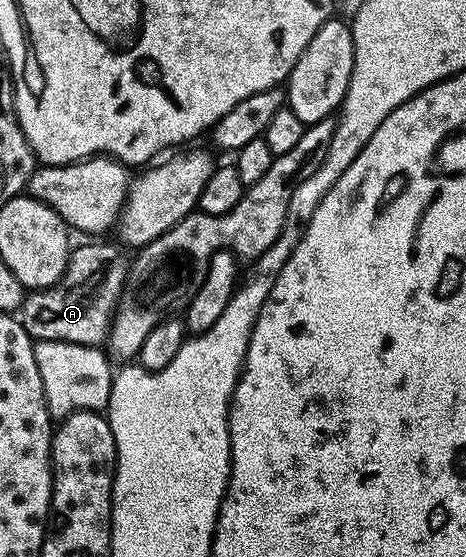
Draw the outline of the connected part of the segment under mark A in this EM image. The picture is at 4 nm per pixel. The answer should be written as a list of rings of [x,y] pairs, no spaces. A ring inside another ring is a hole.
[[[114,242],[115,244],[83,244],[74,249],[71,253],[71,259],[67,262],[67,268],[63,271],[62,278],[57,281],[53,286],[48,288],[37,288],[31,291],[28,291],[23,297],[23,305],[19,307],[17,313],[17,319],[27,333],[31,335],[32,341],[38,340],[49,340],[55,339],[60,340],[61,342],[69,343],[79,343],[99,346],[106,341],[107,333],[111,331],[111,322],[115,318],[116,311],[119,307],[119,297],[123,294],[123,289],[127,287],[129,283],[129,275],[127,276],[127,271],[131,268],[131,260],[127,257],[128,249],[124,247],[122,243]]]

